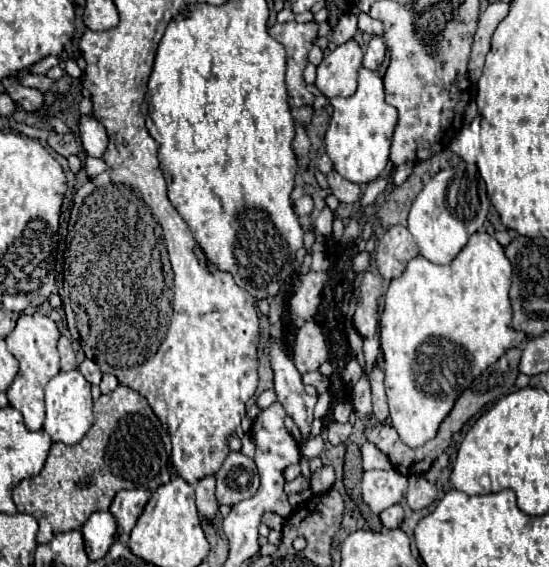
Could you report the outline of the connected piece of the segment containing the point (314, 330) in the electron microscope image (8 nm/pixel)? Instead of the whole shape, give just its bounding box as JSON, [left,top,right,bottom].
[293,320,329,374]

